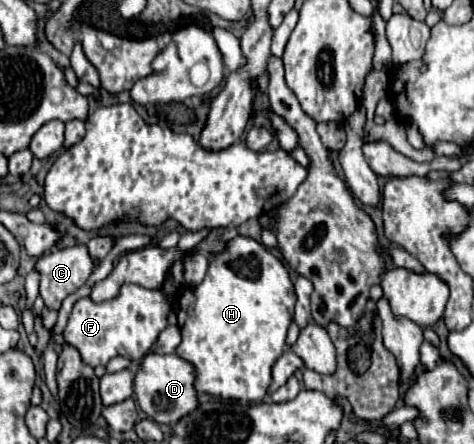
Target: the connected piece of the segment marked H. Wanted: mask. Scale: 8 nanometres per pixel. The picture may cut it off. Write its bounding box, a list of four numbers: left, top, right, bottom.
[175,236,295,402]

